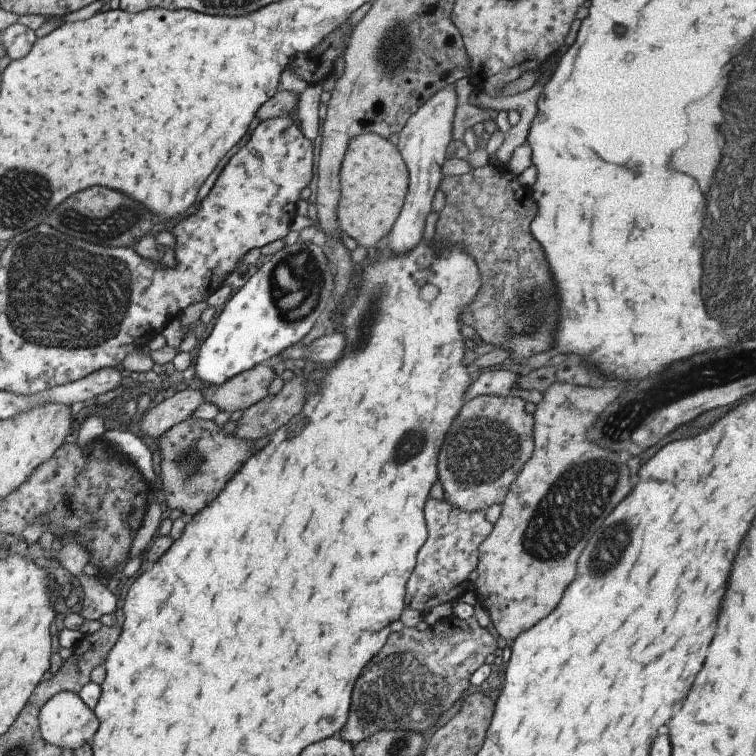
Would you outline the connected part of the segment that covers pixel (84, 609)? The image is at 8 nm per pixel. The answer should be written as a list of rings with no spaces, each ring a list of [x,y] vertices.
[[[86,574],[78,578],[84,595],[80,615],[84,619],[97,621],[101,615],[112,613],[116,610],[117,591],[116,587],[106,587],[96,576]]]

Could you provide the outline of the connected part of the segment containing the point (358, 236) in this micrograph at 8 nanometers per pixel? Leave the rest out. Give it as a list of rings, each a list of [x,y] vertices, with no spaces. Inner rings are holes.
[[[374,131],[359,134],[348,141],[340,177],[337,225],[364,248],[380,247],[394,226],[409,185],[409,172],[397,146]]]

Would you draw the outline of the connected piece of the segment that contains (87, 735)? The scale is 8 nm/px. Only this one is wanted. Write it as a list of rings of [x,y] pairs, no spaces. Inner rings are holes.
[[[72,691],[55,694],[39,712],[42,738],[62,750],[92,743],[98,727],[95,712]]]

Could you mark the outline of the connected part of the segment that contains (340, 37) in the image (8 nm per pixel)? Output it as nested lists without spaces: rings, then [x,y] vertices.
[[[349,20],[343,22],[343,25],[325,36],[311,51],[296,53],[289,68],[308,85],[322,84],[334,74],[336,60],[345,53],[353,28]]]

